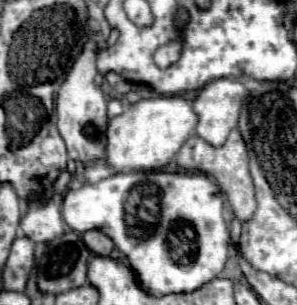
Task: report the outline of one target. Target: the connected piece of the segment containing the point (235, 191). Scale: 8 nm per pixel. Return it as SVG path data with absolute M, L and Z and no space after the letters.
M234 129L228 137L228 141L222 145L222 147L210 147L206 141L198 139L196 135L192 135L184 145L182 149L178 151L176 155L176 163L180 169L186 169L186 171L200 171L200 173L206 173L210 177L214 177L214 181L218 183L220 191L226 195L234 215L246 223L252 219L254 211L256 211L256 199L254 199L254 185L252 185L252 179L250 179L250 173L248 173L248 151L246 151L246 145L238 133L238 129Z

